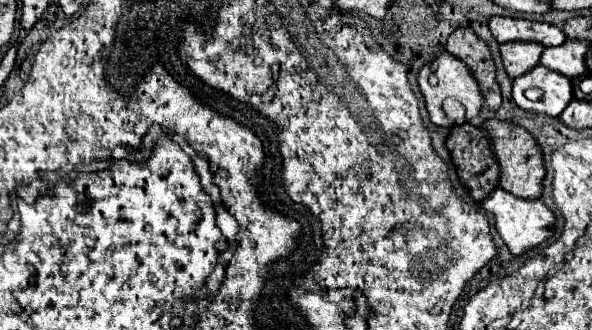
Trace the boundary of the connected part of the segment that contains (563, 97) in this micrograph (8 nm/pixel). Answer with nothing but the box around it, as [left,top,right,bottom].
[513,64,573,116]

